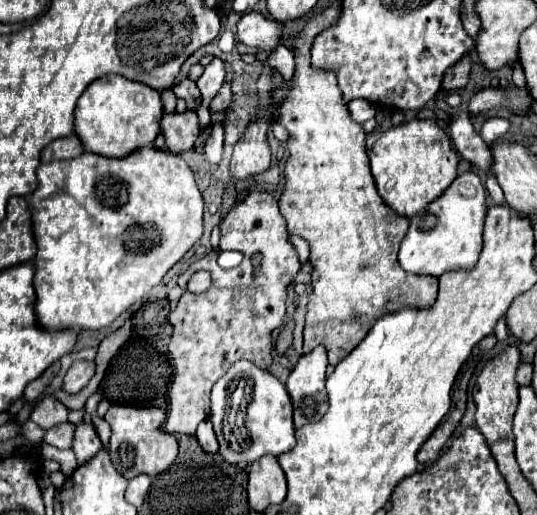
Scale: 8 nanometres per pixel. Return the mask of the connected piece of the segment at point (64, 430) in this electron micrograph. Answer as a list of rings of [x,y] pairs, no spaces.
[[[70,422],[58,424],[44,434],[44,442],[48,442],[50,446],[56,446],[56,448],[72,448],[74,430],[76,430],[76,424],[70,424]]]

